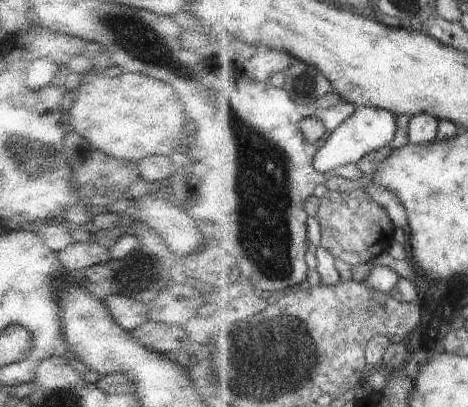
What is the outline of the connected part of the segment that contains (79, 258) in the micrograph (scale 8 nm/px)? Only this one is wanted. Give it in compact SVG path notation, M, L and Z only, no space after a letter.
M93 238L87 242L74 242L58 254L58 259L65 271L71 274L112 260L111 251Z

